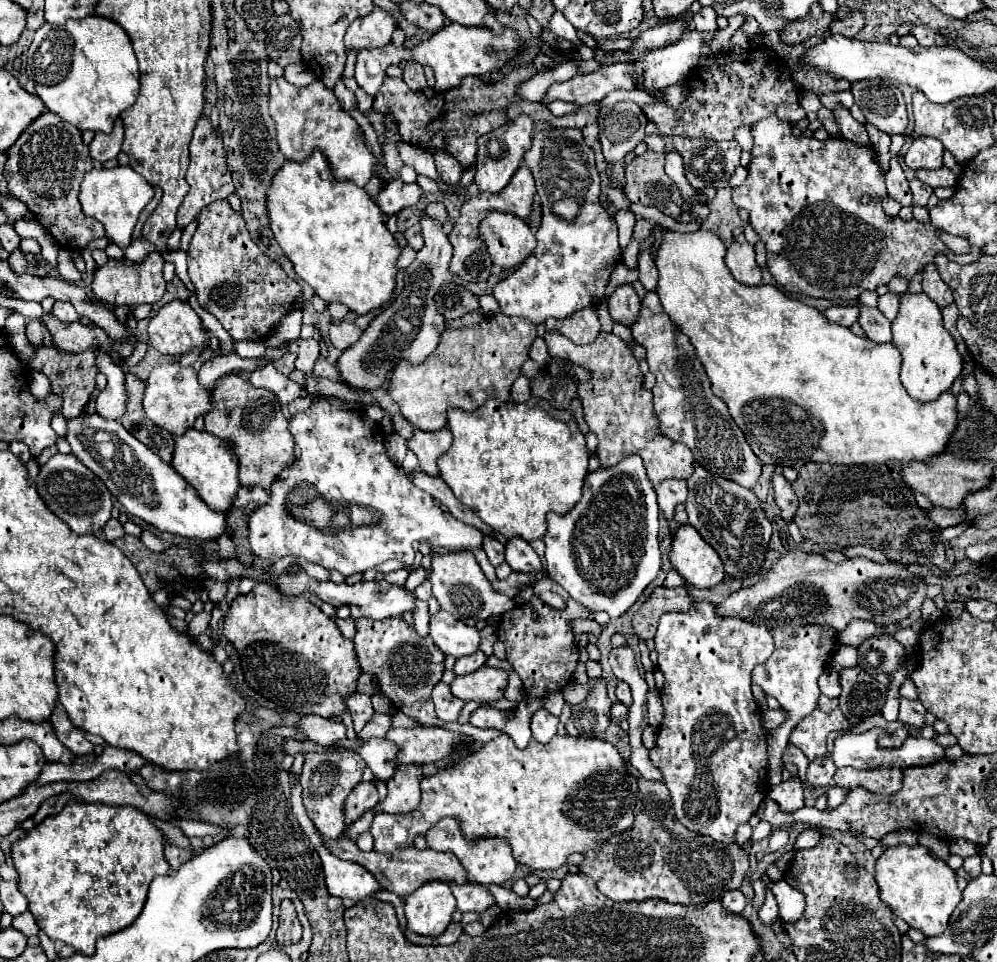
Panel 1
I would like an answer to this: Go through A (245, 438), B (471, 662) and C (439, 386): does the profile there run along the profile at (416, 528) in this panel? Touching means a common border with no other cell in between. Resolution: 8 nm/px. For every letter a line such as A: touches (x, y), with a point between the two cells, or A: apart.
A: touches (295, 454)
B: apart
C: apart

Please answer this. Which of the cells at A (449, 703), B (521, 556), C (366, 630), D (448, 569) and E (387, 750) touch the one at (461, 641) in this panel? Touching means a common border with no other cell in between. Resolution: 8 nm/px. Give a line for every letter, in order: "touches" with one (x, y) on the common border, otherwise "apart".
A: apart
B: apart
C: touches (436, 644)
D: touches (456, 617)
E: apart

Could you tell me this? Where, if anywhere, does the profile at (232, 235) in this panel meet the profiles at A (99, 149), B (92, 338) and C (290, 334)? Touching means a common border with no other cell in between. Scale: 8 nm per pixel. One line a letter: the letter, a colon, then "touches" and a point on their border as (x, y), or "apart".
A: apart
B: apart
C: touches (278, 322)

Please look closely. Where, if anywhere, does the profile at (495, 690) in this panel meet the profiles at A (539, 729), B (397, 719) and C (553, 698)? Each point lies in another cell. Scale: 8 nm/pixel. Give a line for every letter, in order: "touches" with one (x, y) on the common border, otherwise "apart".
A: apart
B: apart
C: apart

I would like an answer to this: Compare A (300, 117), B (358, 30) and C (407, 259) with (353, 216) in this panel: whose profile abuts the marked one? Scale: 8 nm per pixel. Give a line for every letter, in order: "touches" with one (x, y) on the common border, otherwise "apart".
A: touches (328, 165)
B: apart
C: touches (397, 259)

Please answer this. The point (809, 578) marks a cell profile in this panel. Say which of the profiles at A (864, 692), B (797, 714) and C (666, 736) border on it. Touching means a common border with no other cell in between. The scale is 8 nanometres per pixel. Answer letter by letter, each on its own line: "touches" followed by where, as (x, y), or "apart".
A: apart
B: touches (807, 623)
C: touches (739, 618)

